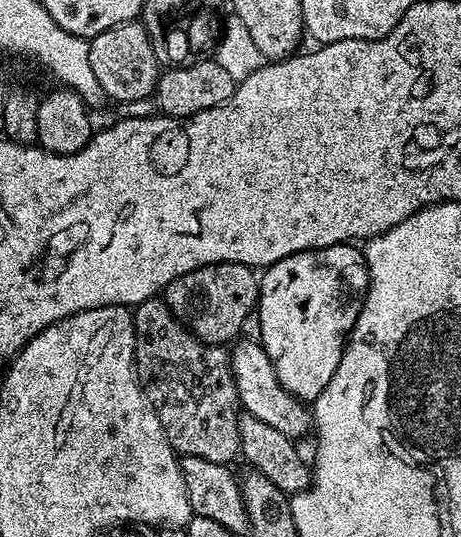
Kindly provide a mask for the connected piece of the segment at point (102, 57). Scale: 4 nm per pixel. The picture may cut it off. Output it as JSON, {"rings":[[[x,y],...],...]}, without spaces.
{"rings":[[[140,20],[124,21],[115,27],[107,27],[107,31],[89,41],[89,50],[91,71],[95,71],[110,102],[147,99],[156,94],[159,76],[157,52],[153,50],[153,40]]]}

